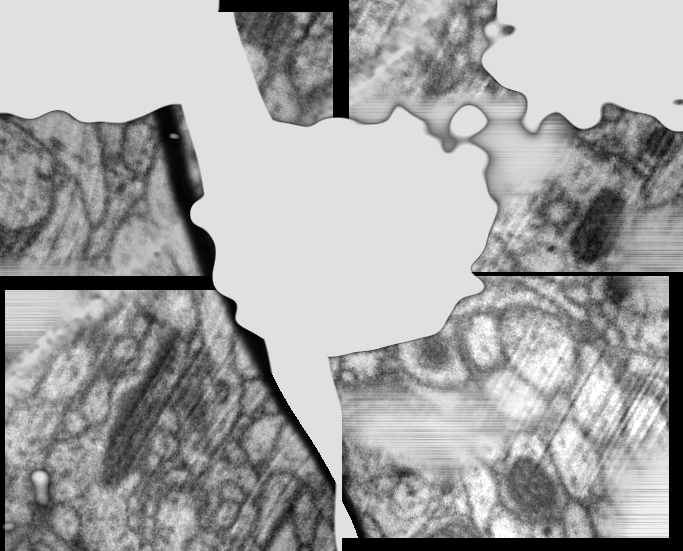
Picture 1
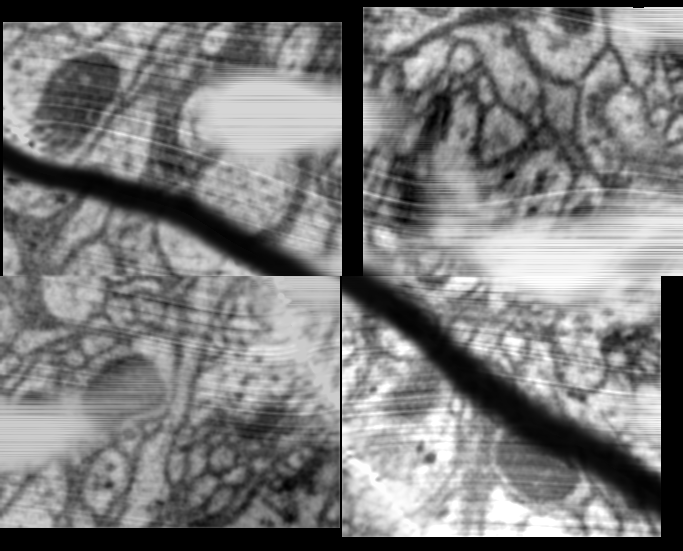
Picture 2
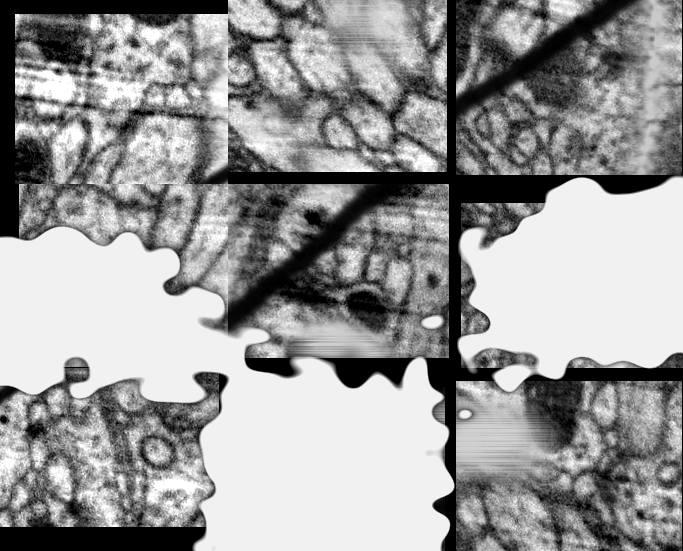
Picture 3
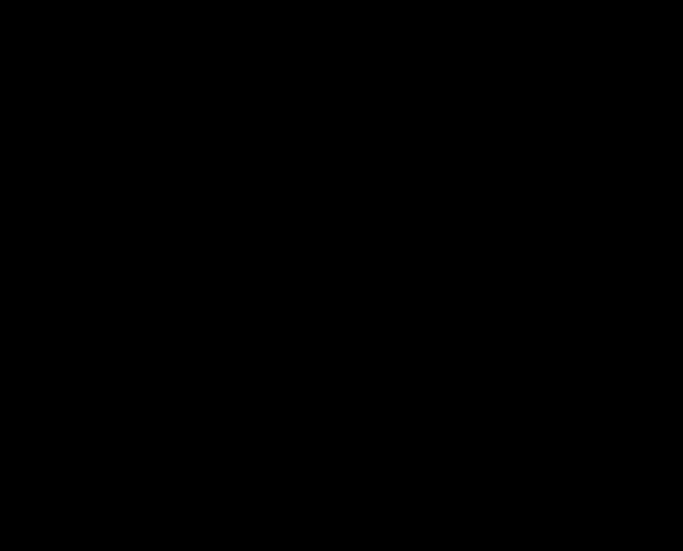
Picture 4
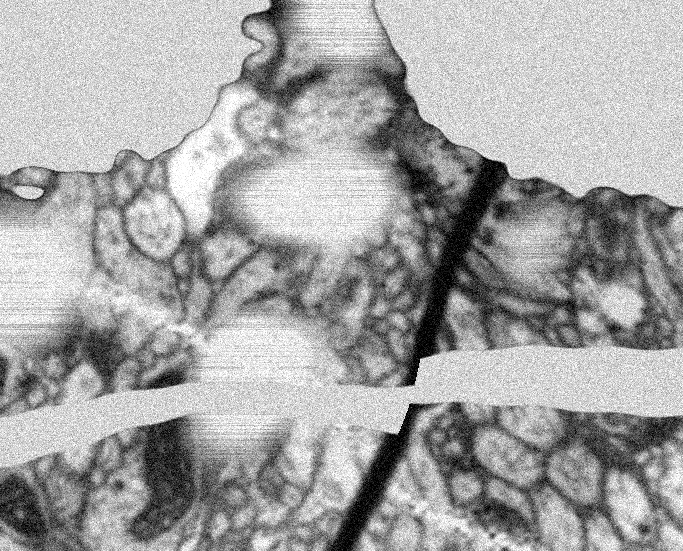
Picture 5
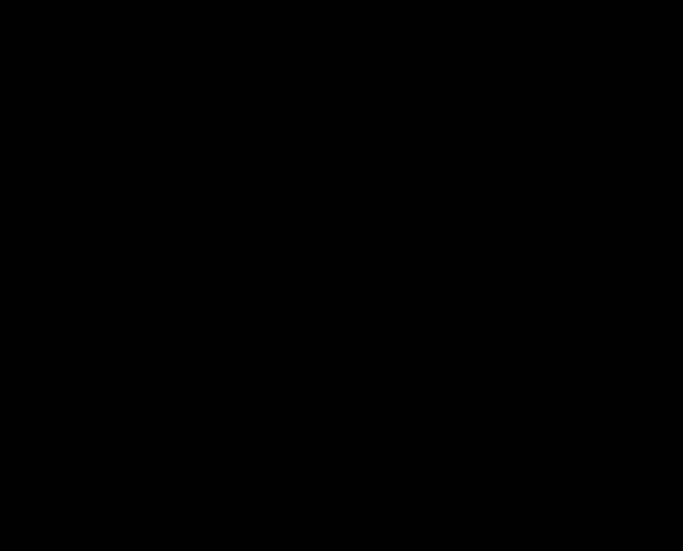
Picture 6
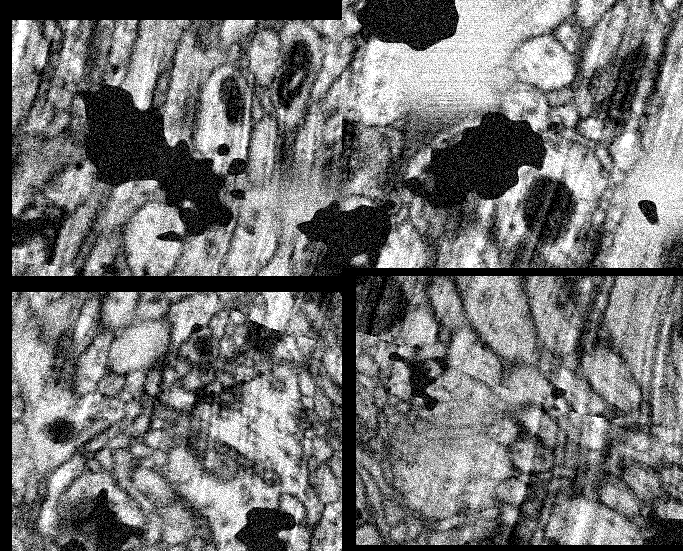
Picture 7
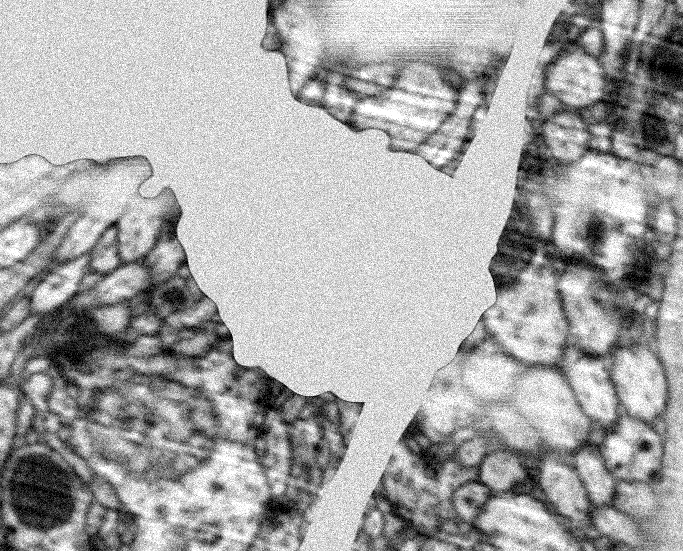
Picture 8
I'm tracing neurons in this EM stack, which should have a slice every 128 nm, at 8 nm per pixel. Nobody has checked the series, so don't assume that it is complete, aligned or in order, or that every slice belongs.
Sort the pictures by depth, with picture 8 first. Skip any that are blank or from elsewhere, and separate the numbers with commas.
8, 7, 3, 1, 5, 2

